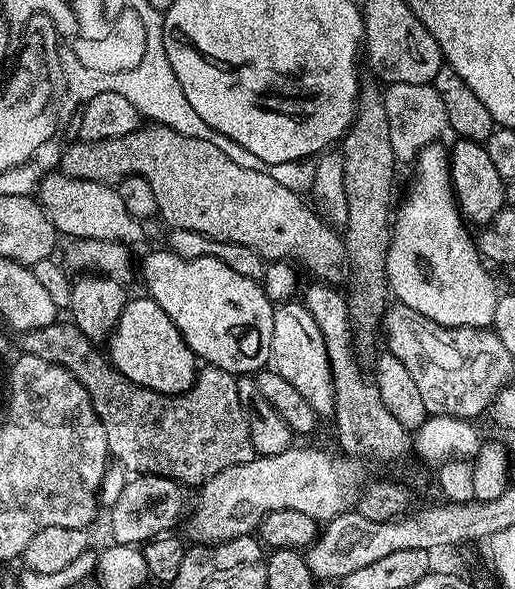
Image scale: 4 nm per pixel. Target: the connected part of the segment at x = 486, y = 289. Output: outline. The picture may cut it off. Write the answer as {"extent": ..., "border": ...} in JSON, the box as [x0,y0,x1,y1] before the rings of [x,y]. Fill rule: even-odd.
{"extent":[386,144,499,328],"border":[[[441,144],[424,146],[415,159],[417,171],[413,174],[413,183],[409,186],[409,195],[405,203],[395,214],[391,226],[389,240],[389,255],[387,256],[386,278],[389,279],[389,289],[392,297],[400,305],[415,308],[427,320],[435,320],[444,326],[476,326],[478,328],[492,327],[495,316],[495,304],[499,297],[499,289],[489,275],[490,267],[483,257],[478,243],[469,235],[461,209],[457,207],[457,197],[453,194],[453,180],[449,171],[450,151]]]}

